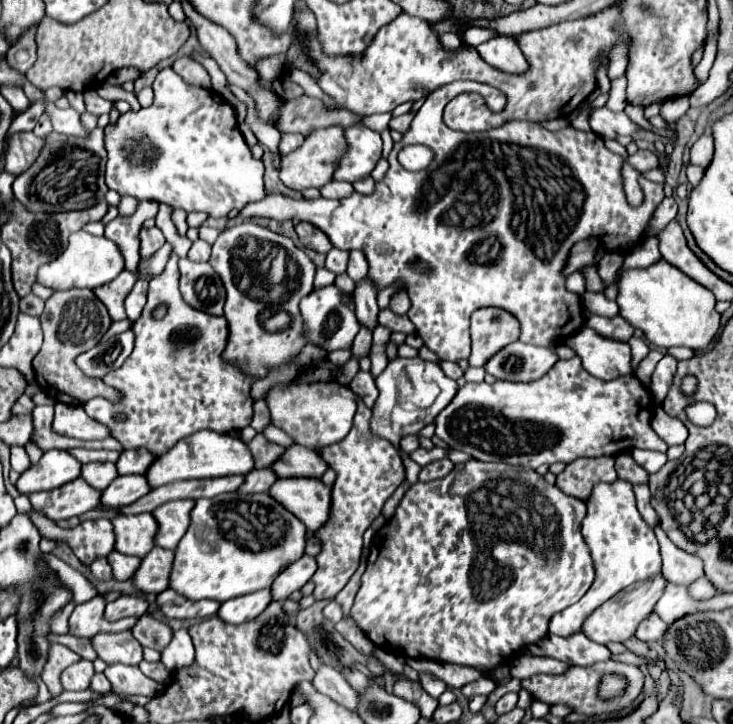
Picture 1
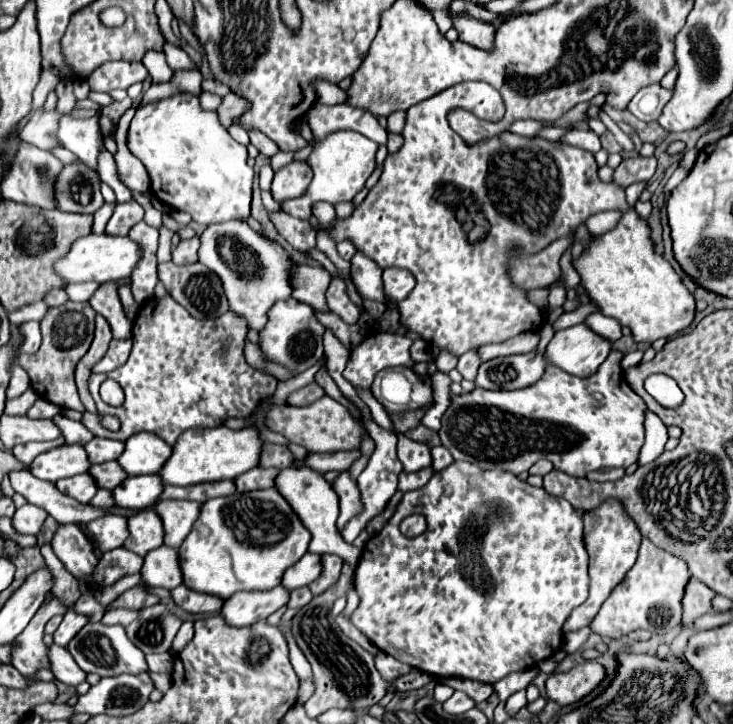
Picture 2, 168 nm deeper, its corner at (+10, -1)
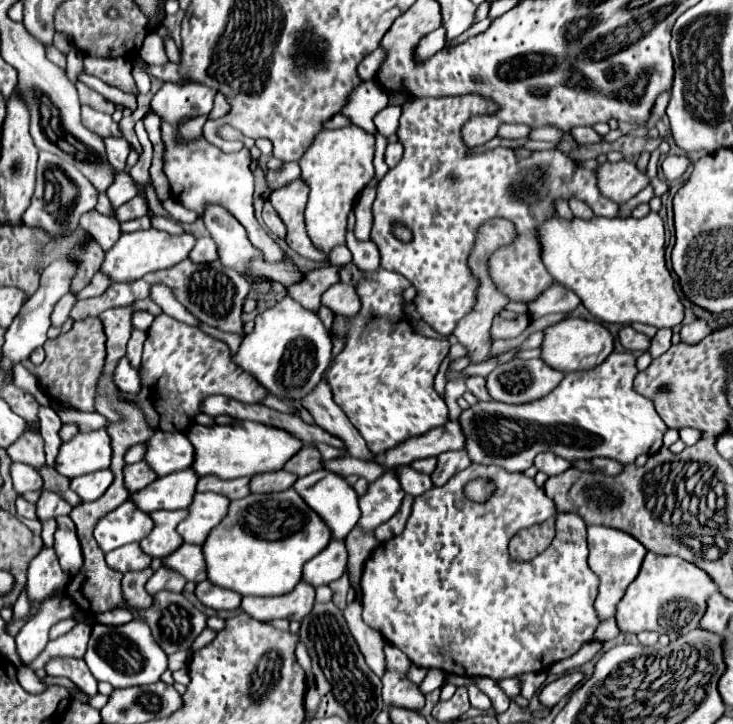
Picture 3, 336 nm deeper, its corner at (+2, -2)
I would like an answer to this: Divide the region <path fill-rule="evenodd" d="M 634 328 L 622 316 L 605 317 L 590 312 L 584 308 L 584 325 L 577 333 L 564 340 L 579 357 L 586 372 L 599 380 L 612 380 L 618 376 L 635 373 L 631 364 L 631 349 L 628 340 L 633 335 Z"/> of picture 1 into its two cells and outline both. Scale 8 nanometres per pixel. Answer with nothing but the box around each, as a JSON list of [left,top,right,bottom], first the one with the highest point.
[[584,308,634,342],[564,325,635,381]]

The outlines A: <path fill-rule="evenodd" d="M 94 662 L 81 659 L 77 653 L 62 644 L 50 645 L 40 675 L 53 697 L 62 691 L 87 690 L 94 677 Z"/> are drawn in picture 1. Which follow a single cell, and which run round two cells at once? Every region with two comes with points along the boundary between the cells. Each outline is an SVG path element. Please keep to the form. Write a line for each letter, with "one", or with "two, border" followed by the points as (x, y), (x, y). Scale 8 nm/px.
A: two, border (81, 660), (71, 663), (59, 675), (62, 690)

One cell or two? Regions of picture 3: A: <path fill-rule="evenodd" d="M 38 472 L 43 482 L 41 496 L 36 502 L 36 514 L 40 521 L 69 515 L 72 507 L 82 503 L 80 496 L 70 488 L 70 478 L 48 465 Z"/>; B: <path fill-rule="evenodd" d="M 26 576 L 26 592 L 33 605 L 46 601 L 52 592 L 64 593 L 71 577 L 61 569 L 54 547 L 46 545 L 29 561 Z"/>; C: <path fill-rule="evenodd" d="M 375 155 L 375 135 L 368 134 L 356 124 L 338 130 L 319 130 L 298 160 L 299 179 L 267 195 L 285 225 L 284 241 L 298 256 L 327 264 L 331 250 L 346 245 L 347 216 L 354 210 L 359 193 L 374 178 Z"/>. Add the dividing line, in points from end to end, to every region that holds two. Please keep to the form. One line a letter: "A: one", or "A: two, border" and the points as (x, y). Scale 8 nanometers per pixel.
A: two, border (43, 488), (55, 491), (71, 507)
B: one
C: two, border (299, 179), (308, 188), (303, 210), (303, 223), (306, 235), (316, 247), (327, 255)

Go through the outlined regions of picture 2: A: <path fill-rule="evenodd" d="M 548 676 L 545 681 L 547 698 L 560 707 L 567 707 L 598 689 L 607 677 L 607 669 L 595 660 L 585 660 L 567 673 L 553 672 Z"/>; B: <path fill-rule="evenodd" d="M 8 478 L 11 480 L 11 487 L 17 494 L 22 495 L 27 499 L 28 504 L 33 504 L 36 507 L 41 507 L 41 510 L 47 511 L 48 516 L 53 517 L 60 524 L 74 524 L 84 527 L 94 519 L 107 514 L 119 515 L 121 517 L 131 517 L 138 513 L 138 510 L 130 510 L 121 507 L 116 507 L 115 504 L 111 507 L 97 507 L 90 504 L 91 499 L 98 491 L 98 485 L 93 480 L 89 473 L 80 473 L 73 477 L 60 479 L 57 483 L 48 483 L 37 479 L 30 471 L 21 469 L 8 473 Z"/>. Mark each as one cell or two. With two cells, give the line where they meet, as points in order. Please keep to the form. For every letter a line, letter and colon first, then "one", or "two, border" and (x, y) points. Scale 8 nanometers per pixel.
A: one
B: two, border (55, 484), (61, 492), (79, 502), (89, 503)

